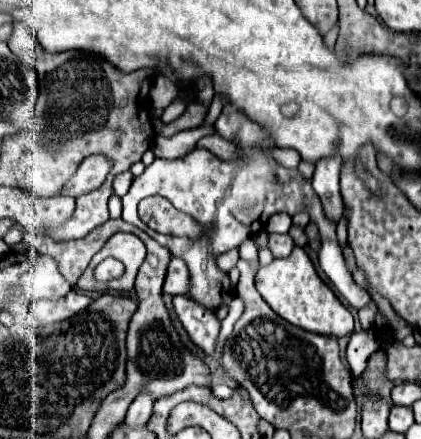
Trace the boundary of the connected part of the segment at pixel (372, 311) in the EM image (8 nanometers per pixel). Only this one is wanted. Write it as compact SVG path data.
M371 302L367 310L359 310L359 320L363 330L369 330L374 325L376 310L378 308L374 302Z

